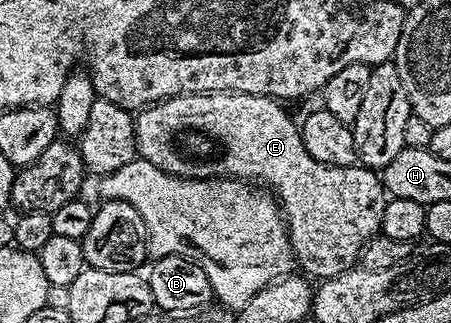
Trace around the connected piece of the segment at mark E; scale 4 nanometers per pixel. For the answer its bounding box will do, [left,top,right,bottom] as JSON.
[134,94,386,280]

